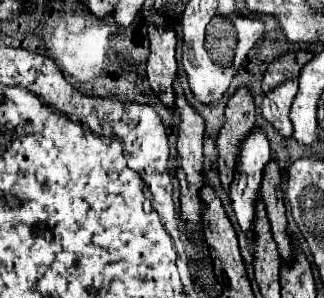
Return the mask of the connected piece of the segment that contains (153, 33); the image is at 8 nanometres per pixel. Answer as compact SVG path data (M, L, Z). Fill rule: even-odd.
M154 25L148 27L150 39L150 55L146 63L146 77L150 87L158 93L164 105L174 107L174 89L172 83L176 79L176 33L172 29L156 29Z

